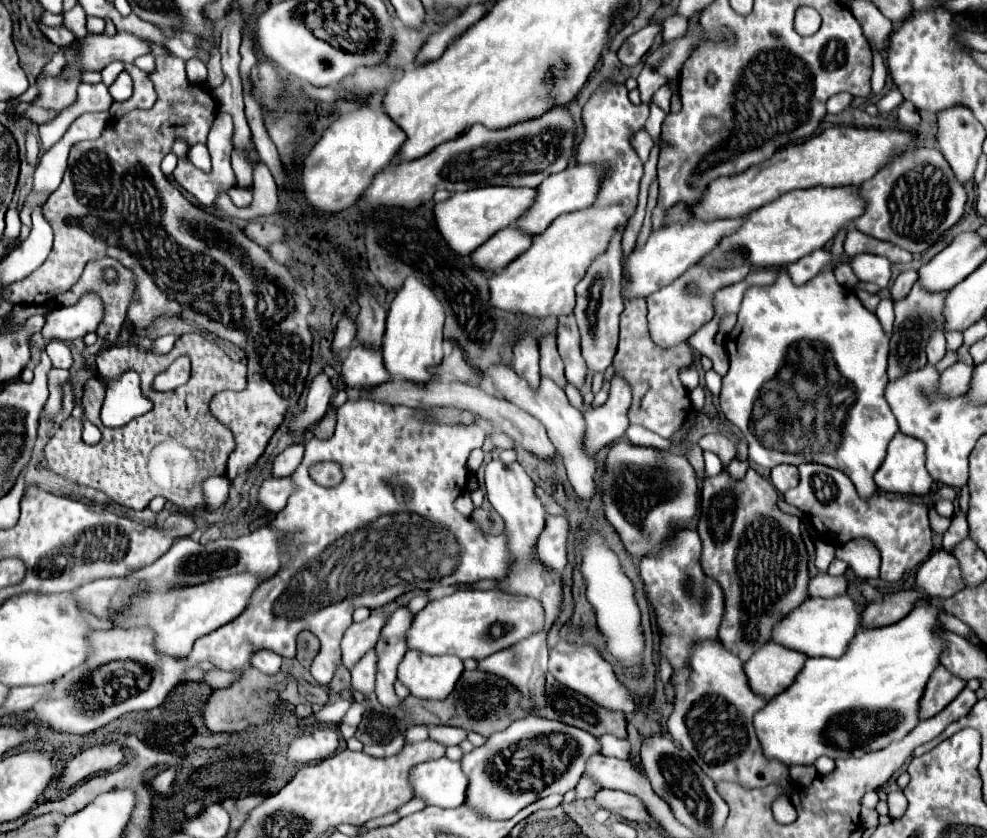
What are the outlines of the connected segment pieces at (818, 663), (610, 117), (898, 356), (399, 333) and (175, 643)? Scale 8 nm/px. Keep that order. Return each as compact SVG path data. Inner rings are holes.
M926 598L924 604L912 608L912 612L896 624L860 630L842 658L808 658L808 664L802 668L800 676L796 676L796 684L792 684L780 696L774 696L754 716L754 728L764 754L768 758L778 758L786 766L814 764L814 760L824 754L834 760L862 756L864 752L876 752L896 740L902 740L920 722L920 698L928 678L940 664L940 654L946 648L946 642L938 634L938 628L942 628L938 622L938 616L944 612L942 602L944 600L940 598ZM922 626L928 630L924 636Z
M606 82L602 84L588 104L582 110L582 122L584 122L584 140L576 148L578 162L590 162L590 164L604 164L608 162L612 166L612 176L602 184L600 196L596 200L596 206L612 206L612 204L624 204L628 216L634 214L638 204L638 184L642 178L642 160L630 146L630 136L644 128L644 122L648 118L648 104L634 106L628 100L628 90L624 84Z
M916 282L906 298L894 302L896 320L894 320L892 340L890 340L890 358L888 358L890 380L896 380L896 376L904 376L904 372L910 372L910 370L916 370L916 368L922 368L928 364L924 348L930 338L930 332L934 332L936 328L944 330L946 296L948 296L948 292L928 292L920 286L920 282Z
M406 278L406 282L402 284L402 288L396 292L390 310L388 310L388 320L386 320L386 334L384 334L384 344L382 344L382 354L384 354L384 364L388 368L388 372L392 376L400 376L400 378L408 378L408 380L416 380L416 382L424 382L424 380L432 380L432 374L428 372L430 366L440 364L442 360L442 328L444 328L444 306L442 302L436 298L434 290L430 286L426 286L424 282L420 282L418 278Z
M242 572L234 576L216 578L216 580L210 580L208 584L200 584L192 588L176 588L160 596L148 596L148 600L132 600L132 604L122 614L114 616L112 620L118 622L122 628L130 628L130 626L152 628L154 632L158 632L156 650L160 654L184 658L200 636L214 632L216 628L240 616L248 608L254 590L264 580L266 578L260 578L252 572Z

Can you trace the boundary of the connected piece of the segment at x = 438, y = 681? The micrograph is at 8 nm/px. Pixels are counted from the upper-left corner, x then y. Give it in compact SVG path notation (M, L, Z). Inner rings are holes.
M410 650L400 662L398 680L408 686L412 696L444 700L462 672L464 662L456 656L430 656Z

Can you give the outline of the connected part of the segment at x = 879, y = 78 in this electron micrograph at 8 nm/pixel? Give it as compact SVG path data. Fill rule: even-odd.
M872 50L872 54L874 54L874 74L872 74L872 92L874 94L880 94L882 92L882 88L884 88L884 82L886 82L886 76L888 76L888 70L886 70L886 66L884 66L884 58L876 52L876 50Z

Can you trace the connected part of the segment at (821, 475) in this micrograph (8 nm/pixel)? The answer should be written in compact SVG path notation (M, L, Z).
M800 464L800 484L784 494L786 502L800 508L830 544L840 546L850 540L870 540L880 552L880 578L898 582L906 570L918 568L932 552L932 530L928 524L928 508L904 496L886 496L878 492L870 498L860 498L852 480L824 464Z

